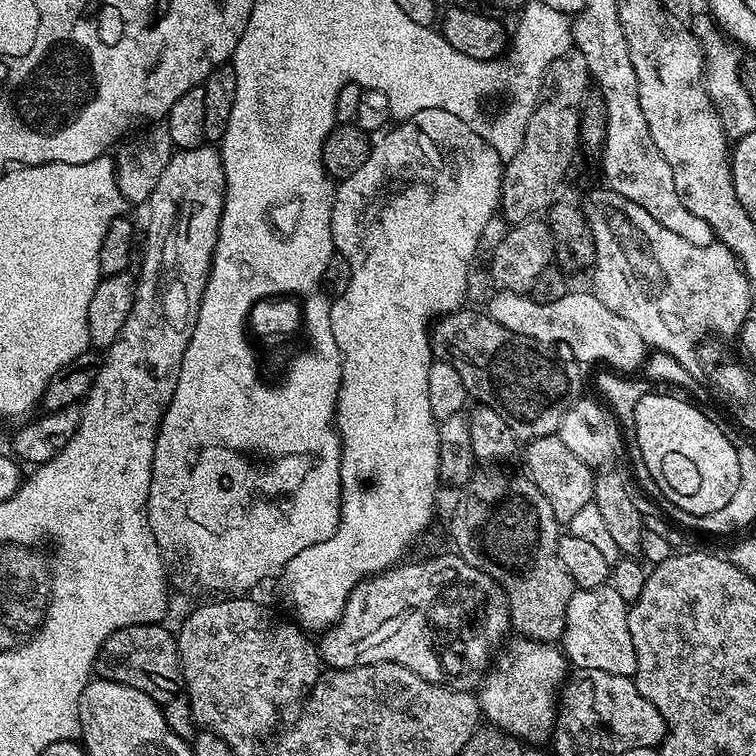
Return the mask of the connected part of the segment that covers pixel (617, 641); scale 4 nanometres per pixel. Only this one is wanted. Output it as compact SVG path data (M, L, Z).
M610 587L577 590L566 610L562 651L572 668L606 670L606 674L635 677L636 655L628 625L629 605Z

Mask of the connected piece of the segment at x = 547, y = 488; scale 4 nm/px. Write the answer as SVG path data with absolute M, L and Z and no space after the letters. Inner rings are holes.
M559 435L543 436L527 441L524 452L524 464L527 475L542 490L546 502L550 502L550 510L554 510L554 518L559 520L561 525L566 526L582 506L593 503L596 495L596 476L593 469L577 458L560 440Z

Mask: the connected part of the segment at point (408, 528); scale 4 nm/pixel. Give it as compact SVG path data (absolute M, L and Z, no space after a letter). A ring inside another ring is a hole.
M427 108L418 114L414 114L409 120L401 120L395 125L397 128L389 127L387 131L379 137L380 141L371 145L366 162L362 162L362 167L359 170L354 170L354 174L350 174L350 178L339 181L334 188L334 199L332 201L332 246L339 255L346 258L348 263L348 285L346 290L340 296L335 297L331 301L332 309L330 310L330 326L334 330L334 342L338 342L338 350L340 351L340 360L344 364L342 370L342 378L340 379L340 389L338 390L338 398L336 399L336 418L335 425L337 432L340 433L340 529L332 535L326 542L318 542L314 546L310 546L306 550L298 550L298 554L294 554L294 558L290 558L290 562L286 562L286 566L278 577L280 583L280 596L284 599L284 604L297 616L301 629L307 630L309 633L320 632L331 629L332 625L344 615L344 607L350 598L350 594L354 590L354 586L358 586L362 580L367 580L369 576L375 576L378 572L385 572L387 568L391 568L403 561L404 556L408 552L408 547L427 530L432 524L432 511L436 508L436 487L441 487L442 481L440 479L440 426L434 414L431 412L430 406L430 392L427 389L427 378L430 375L431 364L434 361L432 354L432 346L430 343L430 325L437 318L447 316L450 312L458 312L465 307L468 296L468 271L472 268L472 259L476 256L476 251L480 248L480 239L484 236L484 231L488 228L488 223L492 220L492 215L497 215L500 207L500 187L502 186L502 178L504 177L504 164L500 156L492 156L492 152L488 152L485 140L477 134L466 122L462 122L462 118L458 118L454 114L450 114L441 108Z

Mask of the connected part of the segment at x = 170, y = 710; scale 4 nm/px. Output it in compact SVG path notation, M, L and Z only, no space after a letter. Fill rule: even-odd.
M163 623L135 624L122 630L114 630L114 634L110 634L98 650L94 672L101 680L118 682L122 686L130 686L134 690L145 692L154 703L160 705L162 714L170 730L174 730L174 734L192 738L195 737L198 728L192 719L188 693L184 691L180 651L173 629L164 627Z

